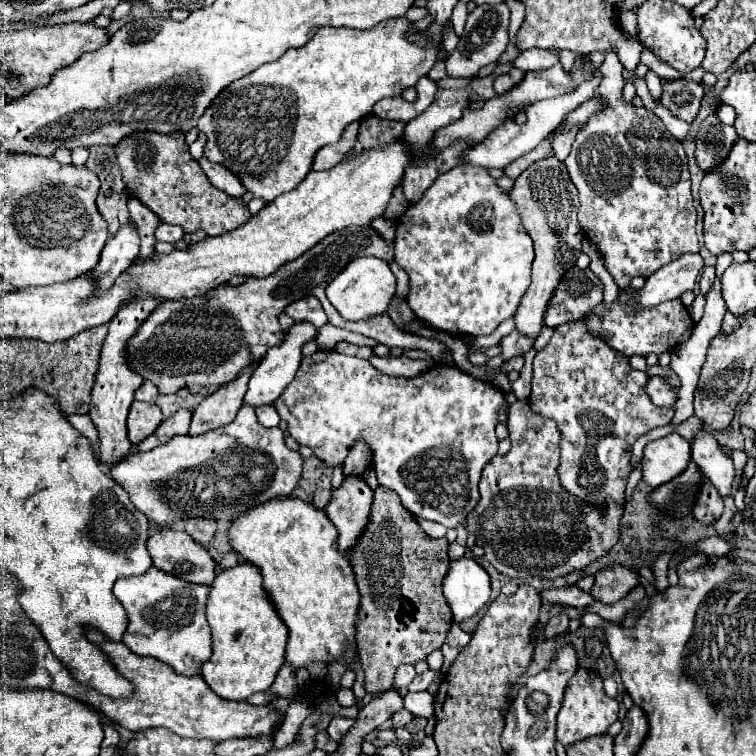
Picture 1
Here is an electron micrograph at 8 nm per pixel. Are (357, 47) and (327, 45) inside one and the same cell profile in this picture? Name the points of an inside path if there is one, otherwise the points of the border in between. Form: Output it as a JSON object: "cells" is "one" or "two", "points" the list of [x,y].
{"cells":"one","points":[[342,49]]}

